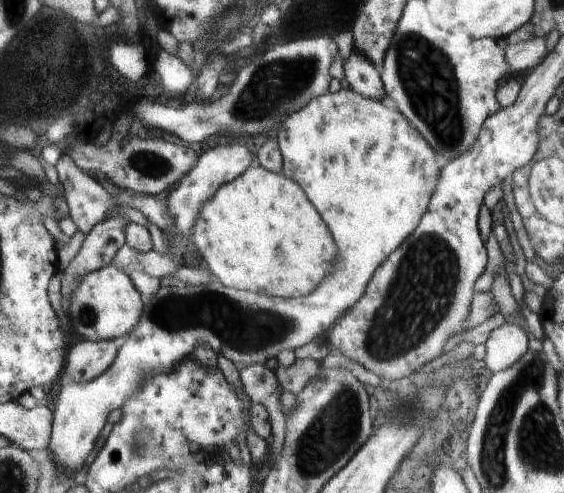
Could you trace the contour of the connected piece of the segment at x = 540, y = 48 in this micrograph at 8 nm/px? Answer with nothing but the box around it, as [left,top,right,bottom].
[505,37,548,73]

